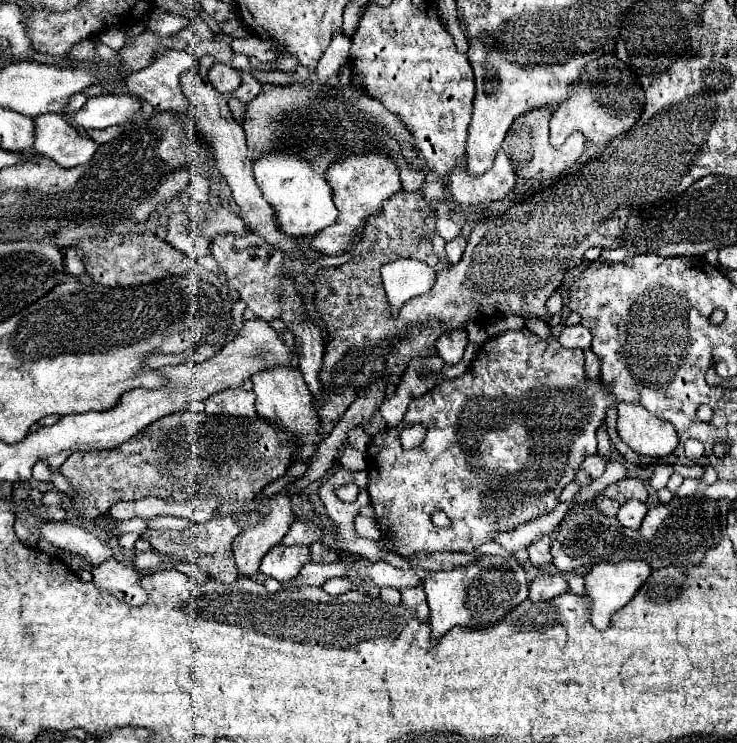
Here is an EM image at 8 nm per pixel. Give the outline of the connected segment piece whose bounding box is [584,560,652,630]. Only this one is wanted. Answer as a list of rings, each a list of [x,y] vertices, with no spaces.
[[[620,560],[616,564],[610,564],[610,562],[596,564],[584,578],[586,596],[590,598],[590,620],[592,620],[592,624],[598,630],[610,628],[614,612],[618,612],[622,606],[628,604],[628,600],[632,600],[632,596],[646,582],[650,572],[652,572],[650,566],[646,562],[640,562],[640,560]]]

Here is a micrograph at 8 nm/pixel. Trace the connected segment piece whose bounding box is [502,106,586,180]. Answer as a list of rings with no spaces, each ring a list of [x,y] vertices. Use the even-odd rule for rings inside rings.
[[[542,106],[540,110],[530,110],[526,114],[522,114],[522,118],[516,118],[502,142],[502,150],[506,152],[514,172],[522,178],[530,178],[530,180],[548,180],[554,178],[558,174],[562,174],[562,170],[568,170],[584,152],[584,142],[586,136],[584,134],[570,134],[570,138],[560,146],[554,148],[549,142],[549,121],[552,118],[554,106]]]

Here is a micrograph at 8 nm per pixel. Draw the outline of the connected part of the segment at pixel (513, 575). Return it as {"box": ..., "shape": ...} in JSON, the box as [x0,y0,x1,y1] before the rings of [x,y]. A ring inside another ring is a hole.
{"box":[424,556,528,644],"shape":[[[486,556],[478,564],[432,574],[432,578],[424,580],[424,592],[430,606],[428,624],[432,630],[432,644],[438,644],[438,640],[454,626],[480,630],[498,624],[514,606],[528,598],[528,582],[522,564],[516,558]]]}

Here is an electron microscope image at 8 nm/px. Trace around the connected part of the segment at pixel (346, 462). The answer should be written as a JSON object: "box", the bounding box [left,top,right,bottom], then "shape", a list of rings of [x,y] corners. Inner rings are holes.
{"box":[340,445,368,471],"shape":[[[349,445],[345,447],[344,454],[340,458],[340,466],[353,471],[366,470],[368,468],[365,454]]]}

